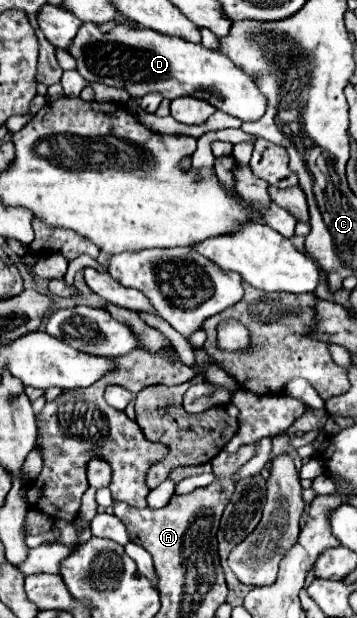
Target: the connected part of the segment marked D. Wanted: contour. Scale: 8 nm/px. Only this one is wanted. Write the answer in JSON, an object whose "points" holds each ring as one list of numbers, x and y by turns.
{"points":[[84,22,68,52,74,56,76,70,82,78,126,88,130,96,144,96,148,92,160,92,168,100,194,96,244,122,258,120,266,112,266,98,254,80,236,68,228,56,208,50,202,44,180,40,178,36,164,36,148,28,130,28,124,24,102,32,98,24]]}

